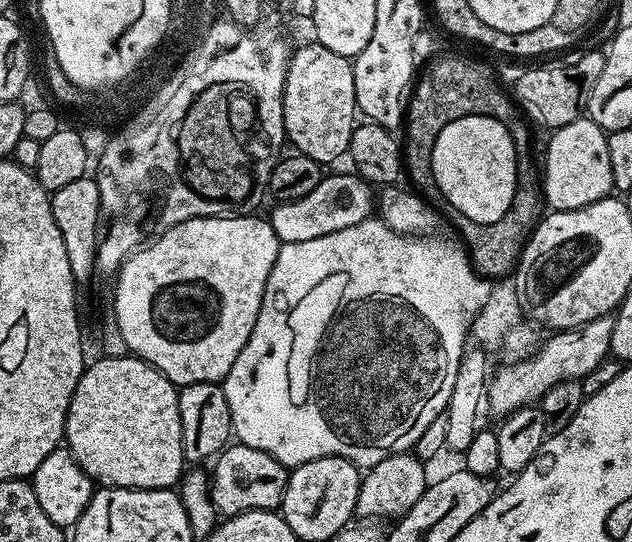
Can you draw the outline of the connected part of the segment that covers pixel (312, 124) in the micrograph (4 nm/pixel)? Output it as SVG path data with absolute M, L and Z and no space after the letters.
M316 43L301 45L292 50L285 90L283 91L283 127L288 144L307 159L315 159L323 167L329 167L332 161L344 158L349 152L351 135L359 124L359 110L355 99L355 75L353 62L343 55L335 55L335 51L327 51L327 47Z

